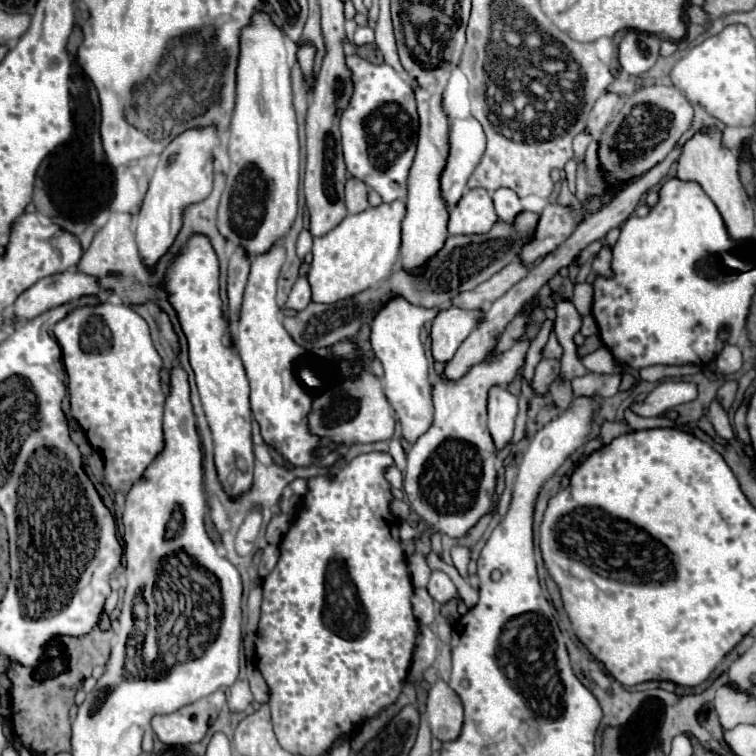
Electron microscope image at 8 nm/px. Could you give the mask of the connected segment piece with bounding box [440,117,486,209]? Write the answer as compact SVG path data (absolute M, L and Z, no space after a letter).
M466 117L466 119L454 119L450 123L450 155L448 155L446 167L444 167L442 177L440 177L440 189L442 189L444 201L448 203L448 209L452 205L456 205L460 201L460 197L464 195L470 173L476 169L478 161L482 159L484 149L486 149L486 135L482 133L482 125L478 119Z

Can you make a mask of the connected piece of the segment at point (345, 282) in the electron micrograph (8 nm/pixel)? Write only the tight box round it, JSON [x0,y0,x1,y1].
[308,201,406,305]

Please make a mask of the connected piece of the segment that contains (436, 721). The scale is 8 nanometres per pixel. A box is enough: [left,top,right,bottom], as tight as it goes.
[428,681,462,741]

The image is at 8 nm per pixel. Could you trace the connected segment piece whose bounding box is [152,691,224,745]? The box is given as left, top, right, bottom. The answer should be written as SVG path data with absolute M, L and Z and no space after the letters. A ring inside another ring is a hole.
M224 691L204 697L192 705L170 715L158 715L152 719L152 729L156 737L166 745L188 745L198 743L206 737L210 729L210 719L218 717L224 701Z

